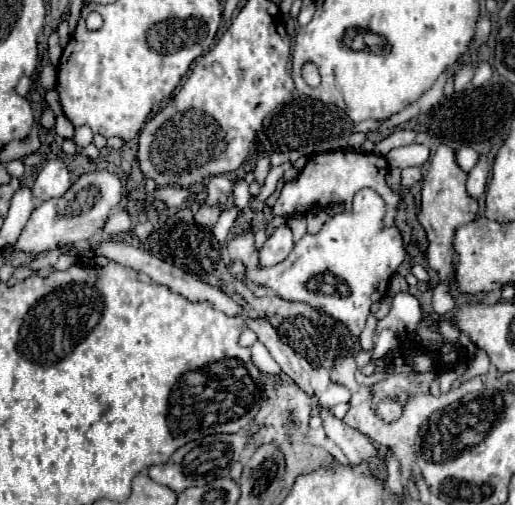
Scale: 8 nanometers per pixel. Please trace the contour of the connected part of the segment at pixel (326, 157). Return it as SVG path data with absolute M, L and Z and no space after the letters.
M351 149L319 153L307 161L307 165L303 167L303 171L299 173L299 177L295 181L285 183L285 187L271 211L273 211L273 215L293 217L293 215L307 215L307 211L311 211L311 207L327 207L331 203L339 203L345 209L349 209L353 195L363 187L371 187L389 205L389 212L386 212L383 222L386 227L390 227L394 225L395 211L399 209L399 195L395 195L395 191L385 181L387 167L389 167L389 163L385 161L385 157L375 155L375 153L365 155L365 153L355 153Z

